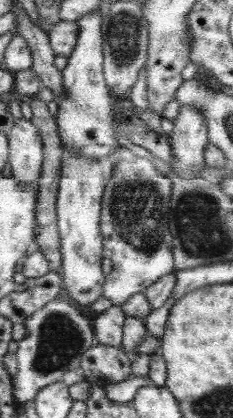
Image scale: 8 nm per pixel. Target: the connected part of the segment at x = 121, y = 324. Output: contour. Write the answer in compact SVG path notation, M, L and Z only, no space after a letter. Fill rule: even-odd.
M121 306L113 307L101 314L94 326L97 333L97 344L124 349L125 327L128 317Z

